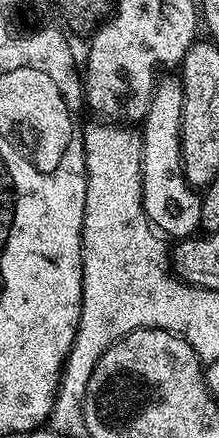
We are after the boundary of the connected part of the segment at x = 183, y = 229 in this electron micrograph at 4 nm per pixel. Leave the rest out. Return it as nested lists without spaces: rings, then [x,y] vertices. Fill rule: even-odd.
[[[167,75],[155,84],[155,92],[141,120],[143,136],[143,208],[156,231],[178,241],[200,230],[203,196],[189,185],[181,161],[181,109],[183,108],[183,80]]]

